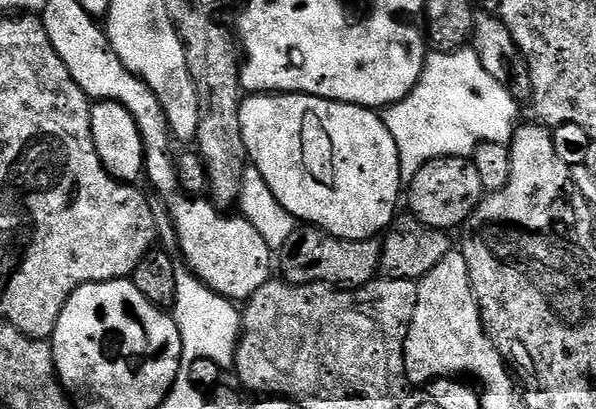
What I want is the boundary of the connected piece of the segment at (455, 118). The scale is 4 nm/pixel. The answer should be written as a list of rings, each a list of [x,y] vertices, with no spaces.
[[[471,47],[452,53],[430,52],[419,83],[402,101],[384,110],[385,126],[399,147],[401,180],[408,183],[431,159],[468,157],[482,141],[508,145],[518,127],[518,102],[493,78]]]

